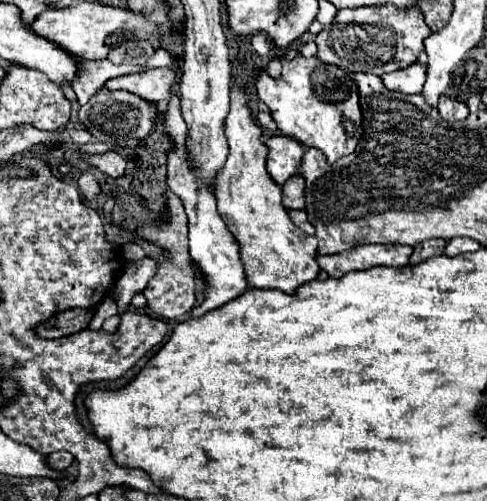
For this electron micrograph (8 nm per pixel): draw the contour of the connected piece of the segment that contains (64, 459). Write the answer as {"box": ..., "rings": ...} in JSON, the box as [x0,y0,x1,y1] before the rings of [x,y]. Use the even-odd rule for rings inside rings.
{"box":[47,452,73,470],"rings":[[[53,452],[53,454],[49,454],[47,456],[47,462],[51,464],[51,468],[55,468],[55,470],[65,470],[65,468],[69,468],[71,464],[73,464],[73,454],[69,454],[69,452]]]}

